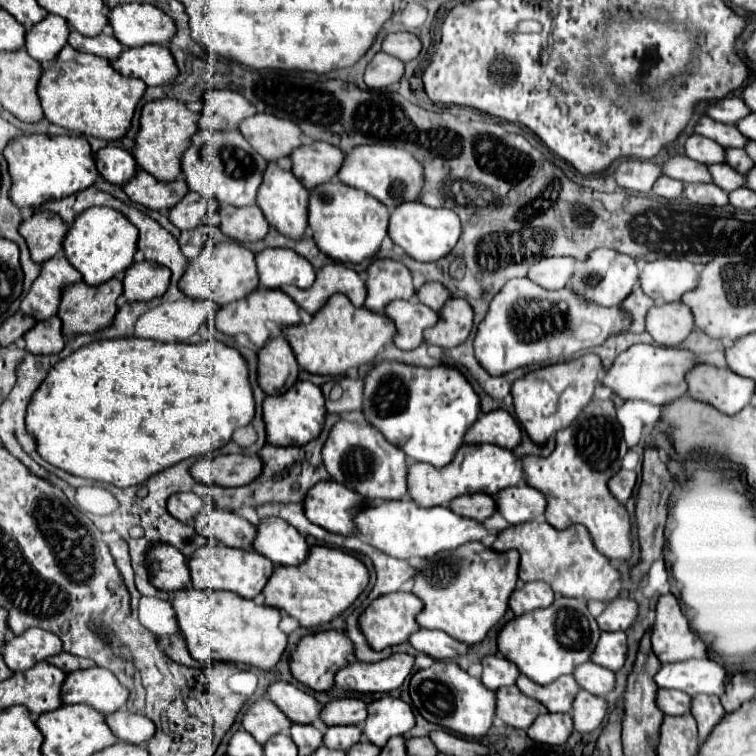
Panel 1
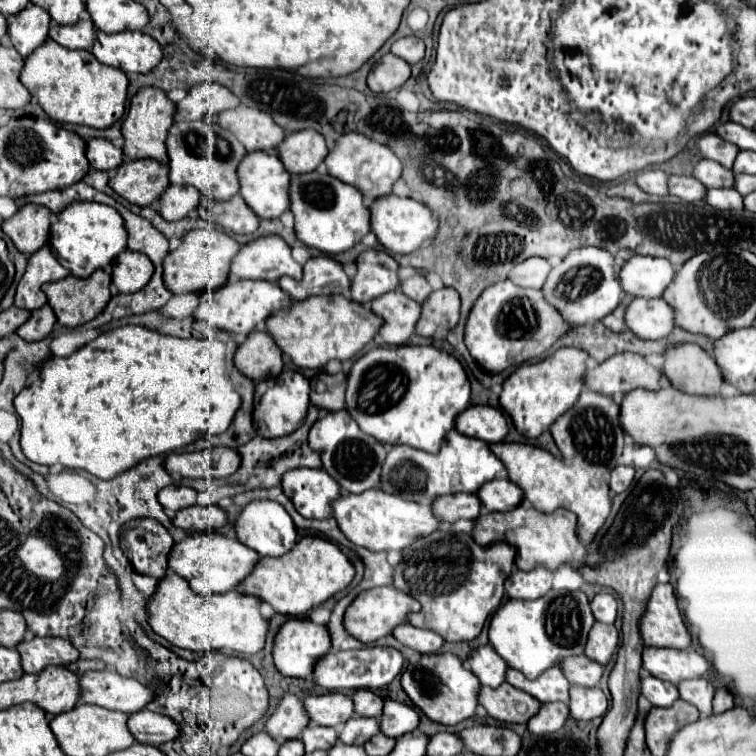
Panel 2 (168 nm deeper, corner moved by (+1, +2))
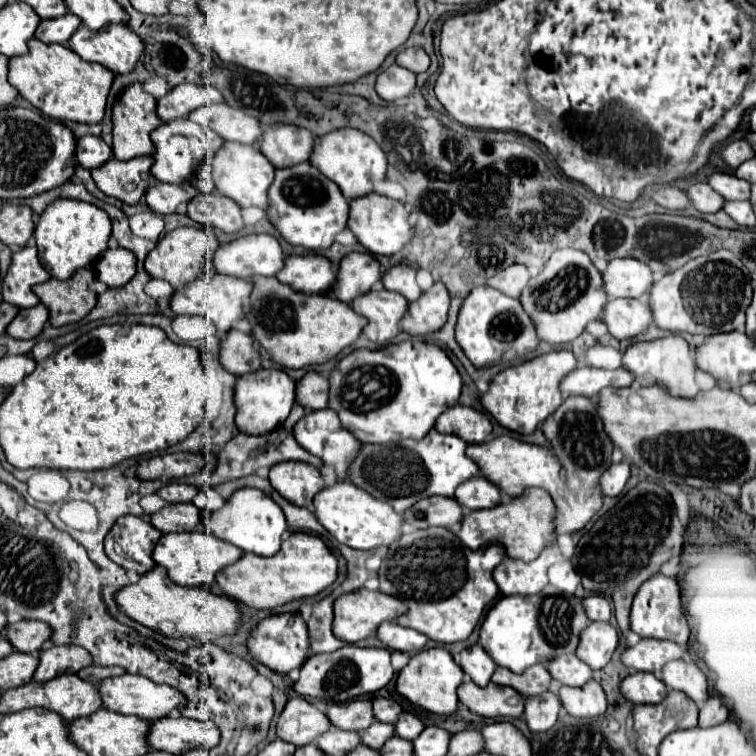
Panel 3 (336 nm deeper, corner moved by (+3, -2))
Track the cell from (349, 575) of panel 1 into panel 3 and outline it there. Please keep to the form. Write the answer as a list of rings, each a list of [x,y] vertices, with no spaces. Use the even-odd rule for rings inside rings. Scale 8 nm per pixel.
[[[290,533],[276,555],[258,557],[244,553],[236,563],[224,567],[216,575],[216,585],[224,595],[254,609],[274,609],[292,599],[312,597],[332,585],[338,575],[338,561],[316,535]]]

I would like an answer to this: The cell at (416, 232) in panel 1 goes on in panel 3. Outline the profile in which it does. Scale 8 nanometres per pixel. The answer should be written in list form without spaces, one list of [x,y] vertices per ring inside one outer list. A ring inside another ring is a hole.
[[[378,193],[362,195],[350,201],[348,229],[356,235],[356,239],[372,253],[372,255],[394,255],[406,245],[412,237],[412,227],[408,225],[408,211],[400,201],[382,197]]]

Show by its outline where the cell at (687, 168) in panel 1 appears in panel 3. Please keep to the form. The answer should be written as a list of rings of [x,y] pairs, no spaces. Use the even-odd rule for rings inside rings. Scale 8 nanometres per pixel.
[[[714,173],[708,183],[718,191],[726,201],[736,201],[736,199],[750,199],[750,183],[744,179],[738,179],[736,175],[730,173]]]

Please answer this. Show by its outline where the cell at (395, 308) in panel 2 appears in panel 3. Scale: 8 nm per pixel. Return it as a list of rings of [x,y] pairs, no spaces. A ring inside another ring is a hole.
[[[370,289],[366,295],[358,295],[350,305],[368,319],[362,333],[366,333],[370,341],[384,345],[402,331],[400,319],[408,307],[408,301],[402,295],[386,289]]]

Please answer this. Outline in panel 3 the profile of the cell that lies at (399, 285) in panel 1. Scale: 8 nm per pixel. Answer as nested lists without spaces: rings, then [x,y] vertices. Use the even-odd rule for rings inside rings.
[[[350,253],[340,261],[338,277],[332,287],[334,297],[350,303],[354,297],[368,293],[380,277],[380,263],[370,253]]]

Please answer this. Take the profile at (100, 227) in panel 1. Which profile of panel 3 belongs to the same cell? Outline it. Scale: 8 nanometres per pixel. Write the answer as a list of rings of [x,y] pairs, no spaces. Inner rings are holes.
[[[60,197],[52,201],[46,211],[42,211],[40,221],[34,229],[34,239],[38,245],[38,253],[44,265],[48,265],[50,275],[54,279],[70,279],[76,269],[88,267],[102,249],[108,247],[110,239],[110,219],[106,211],[98,209],[96,205]]]

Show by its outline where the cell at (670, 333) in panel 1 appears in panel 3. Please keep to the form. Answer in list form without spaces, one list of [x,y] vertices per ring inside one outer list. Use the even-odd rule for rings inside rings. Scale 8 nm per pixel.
[[[610,299],[604,307],[602,321],[616,339],[632,339],[652,323],[650,307],[644,299]]]

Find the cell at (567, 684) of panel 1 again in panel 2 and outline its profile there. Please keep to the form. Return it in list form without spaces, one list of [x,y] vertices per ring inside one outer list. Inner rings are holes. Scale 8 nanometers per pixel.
[[[552,667],[552,671],[544,671],[544,675],[540,675],[540,679],[534,679],[534,681],[526,679],[516,669],[508,669],[506,679],[512,687],[516,687],[520,691],[526,691],[528,695],[536,697],[540,703],[552,703],[552,701],[568,703],[570,683],[564,677],[560,667]]]

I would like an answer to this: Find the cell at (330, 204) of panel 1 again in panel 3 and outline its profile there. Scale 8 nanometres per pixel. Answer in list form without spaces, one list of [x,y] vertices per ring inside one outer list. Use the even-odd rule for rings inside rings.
[[[298,163],[294,167],[276,169],[276,177],[268,189],[268,221],[280,231],[286,243],[304,247],[310,251],[328,249],[334,237],[346,229],[348,221],[348,199],[338,191],[336,183],[330,183],[310,163]]]

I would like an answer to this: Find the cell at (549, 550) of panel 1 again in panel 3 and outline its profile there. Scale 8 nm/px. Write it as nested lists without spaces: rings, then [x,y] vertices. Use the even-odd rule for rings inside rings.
[[[528,487],[520,497],[504,501],[500,507],[478,509],[464,515],[456,537],[468,549],[478,549],[486,543],[500,543],[506,549],[508,557],[520,559],[520,561],[532,561],[534,557],[540,555],[542,547],[548,541],[556,539],[552,519],[554,519],[554,503],[550,501],[550,495],[542,489]]]

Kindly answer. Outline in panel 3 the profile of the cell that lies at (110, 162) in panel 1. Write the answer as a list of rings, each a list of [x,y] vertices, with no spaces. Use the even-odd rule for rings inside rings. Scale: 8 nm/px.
[[[84,135],[76,141],[76,159],[86,169],[96,169],[112,157],[112,149],[94,135]]]

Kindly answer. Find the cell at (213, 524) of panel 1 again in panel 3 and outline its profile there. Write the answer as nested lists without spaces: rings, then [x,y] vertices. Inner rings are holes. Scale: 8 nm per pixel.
[[[168,503],[150,515],[150,523],[160,531],[192,531],[202,523],[202,511],[194,503]]]

